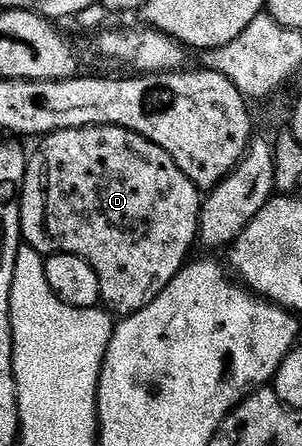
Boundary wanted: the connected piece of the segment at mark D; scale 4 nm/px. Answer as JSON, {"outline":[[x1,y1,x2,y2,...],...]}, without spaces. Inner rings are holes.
{"outline":[[87,126,75,130,59,130,44,137,40,144,41,149,34,156,32,153,25,165,25,181,21,187,22,241,46,258,62,252,63,254,75,254,86,260,95,270,95,274,99,274,101,299,106,309,112,310,114,313,121,312,122,317,127,317,147,306,151,306,151,302,155,302,155,298,172,282,175,274,179,274,181,269,185,267,190,259,189,251,192,250,193,244,195,248,198,243,201,231,202,193,191,182,191,178,187,178,187,174,183,174,183,170,179,170,179,166,175,166,171,154,167,154,167,150,155,146,155,142,151,142,126,128,120,128,119,126]]}

